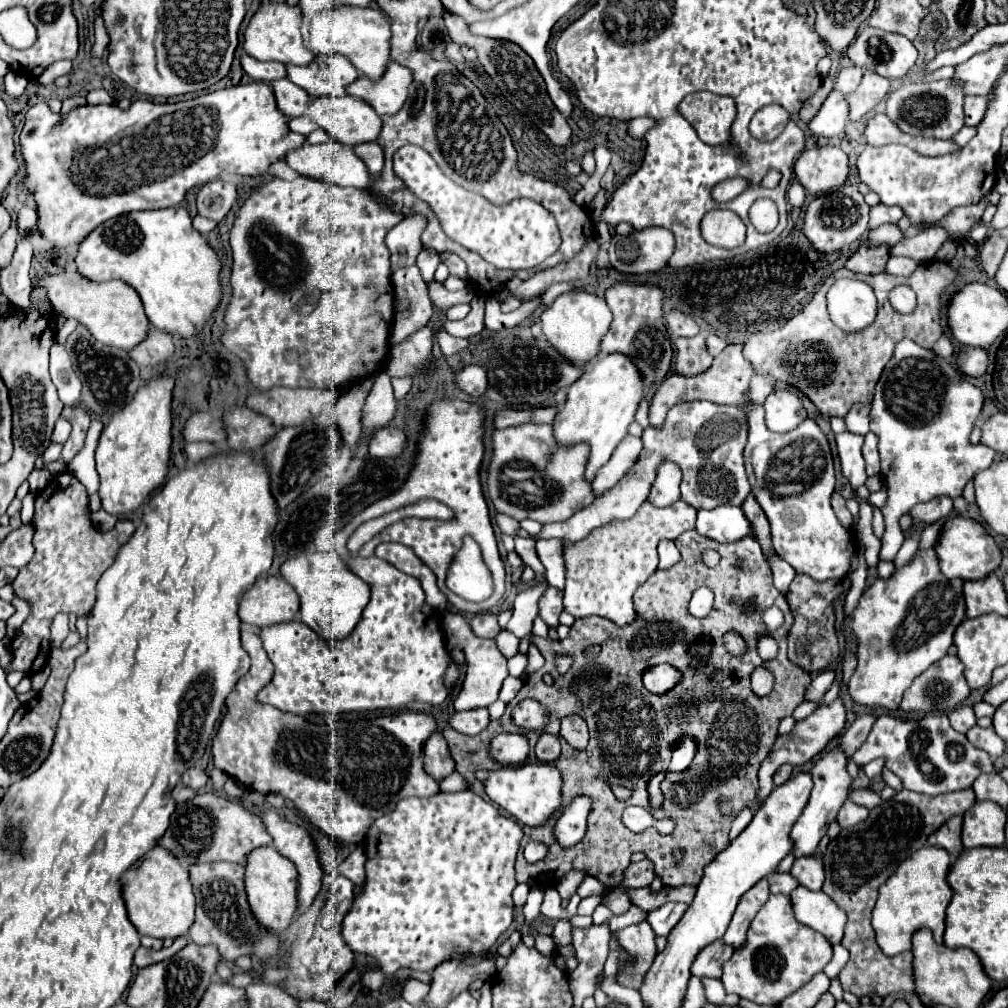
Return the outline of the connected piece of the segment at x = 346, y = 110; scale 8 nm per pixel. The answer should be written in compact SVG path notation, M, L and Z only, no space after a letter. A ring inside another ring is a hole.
M315 97L311 101L311 109L307 109L307 115L327 131L327 135L341 143L341 145L347 145L347 147L355 147L359 143L371 143L371 141L377 141L379 133L381 133L381 127L383 127L383 121L381 117L365 103L365 101L359 101L357 97L335 97L335 99L325 99L325 97Z

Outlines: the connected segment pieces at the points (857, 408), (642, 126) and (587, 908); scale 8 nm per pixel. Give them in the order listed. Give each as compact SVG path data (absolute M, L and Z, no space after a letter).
M853 405L851 411L845 415L845 425L847 431L857 433L857 435L867 435L869 433L869 409L871 405Z
M637 117L637 119L629 121L629 135L639 139L639 137L643 137L653 125L655 125L655 119L651 119L651 117Z
M591 895L591 897L587 897L587 899L583 899L581 901L581 905L579 905L579 915L593 915L593 911L597 909L597 905L601 903L603 899L599 897L599 895Z

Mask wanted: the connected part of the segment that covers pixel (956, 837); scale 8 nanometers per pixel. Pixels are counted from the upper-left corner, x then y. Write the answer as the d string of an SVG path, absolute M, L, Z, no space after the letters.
M951 817L947 823L943 823L931 835L929 845L943 847L943 849L949 851L949 855L953 859L957 859L961 855L961 851L963 851L963 845L961 845L961 825L963 825L963 817Z

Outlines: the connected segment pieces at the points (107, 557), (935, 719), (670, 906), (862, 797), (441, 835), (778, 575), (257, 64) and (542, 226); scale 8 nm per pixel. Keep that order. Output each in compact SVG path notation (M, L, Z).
M61 473L45 491L35 499L35 517L33 517L33 559L19 569L19 575L13 581L17 597L27 599L33 609L21 627L21 639L13 639L9 645L11 661L5 667L5 673L19 671L23 675L33 675L39 671L39 665L45 663L50 649L49 625L57 613L75 613L85 615L95 605L95 585L105 569L115 561L117 551L125 541L135 533L135 525L129 519L117 521L115 529L103 533L93 527L85 517L87 509L87 491L71 475Z
M879 715L865 743L855 751L853 761L865 765L877 757L885 759L885 767L903 779L905 789L939 795L959 789L969 789L981 773L993 771L991 757L973 747L967 737L949 725L947 715L923 715L915 719L897 715Z
M667 903L667 905L651 911L647 919L649 919L649 923L657 935L667 937L669 931L679 923L679 919L683 917L685 911L687 911L685 903Z
M853 789L849 793L849 801L857 803L857 805L863 805L867 809L873 809L875 805L881 803L881 797L879 797L879 793L875 793L871 789Z
M469 789L457 791L457 793L443 793L443 791L439 791L437 795L423 797L423 799L419 799L419 797L401 799L397 803L397 809L393 813L383 815L383 817L379 817L379 819L373 821L373 825L369 827L366 836L365 850L367 861L365 863L365 885L363 892L355 897L351 911L347 913L347 917L343 921L343 937L345 937L345 941L351 945L351 949L355 953L365 953L365 955L377 957L379 965L381 965L381 971L385 975L391 975L391 973L395 973L401 967L409 967L409 969L429 971L431 973L435 969L435 965L439 965L443 959L451 959L457 953L463 953L465 957L485 953L497 941L497 937L513 923L513 899L511 899L511 891L517 885L513 863L515 863L515 855L519 851L519 841L523 837L523 829L513 819L503 817L491 803L483 801L473 791L469 791Z
M767 555L765 561L767 561L769 567L771 567L775 587L777 587L781 593L787 593L789 583L791 583L793 577L795 577L795 569L791 569L791 565L785 563L779 555Z
M241 55L241 65L245 69L245 73L255 79L255 81L265 81L265 83L271 83L271 81L277 81L277 79L283 79L287 77L287 71L285 71L285 65L279 65L275 61L255 61L253 57L249 55Z
M415 145L401 147L393 157L393 167L397 177L403 179L411 193L431 205L447 237L461 243L469 251L479 253L487 263L497 269L533 269L541 265L547 257L551 257L561 245L556 220L542 205L530 199L517 199L499 207L497 213L501 217L493 217L495 211L491 211L493 205L489 201L485 201L477 193L465 191L461 185L455 185L439 169L433 157L429 157L427 151Z

